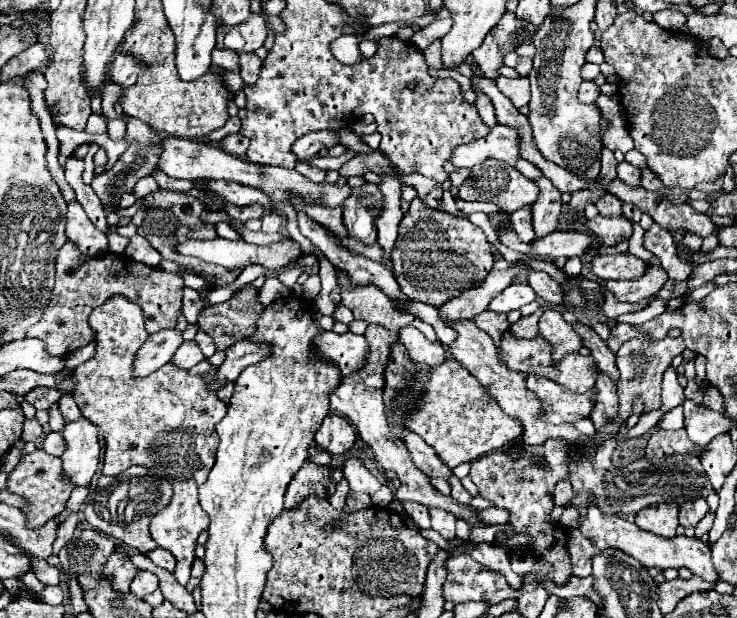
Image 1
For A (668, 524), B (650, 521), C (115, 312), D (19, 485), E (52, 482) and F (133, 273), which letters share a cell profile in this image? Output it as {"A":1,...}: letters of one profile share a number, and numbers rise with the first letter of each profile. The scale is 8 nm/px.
{"A":1,"B":1,"C":2,"D":3,"E":3,"F":4}

